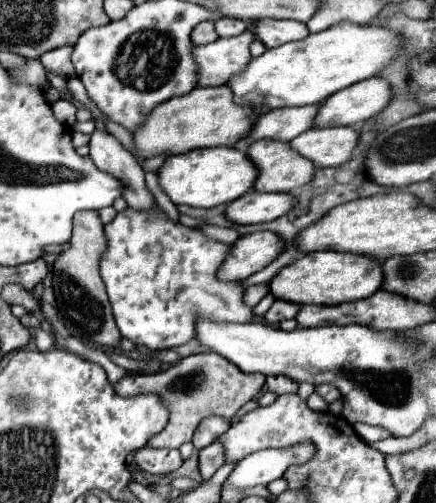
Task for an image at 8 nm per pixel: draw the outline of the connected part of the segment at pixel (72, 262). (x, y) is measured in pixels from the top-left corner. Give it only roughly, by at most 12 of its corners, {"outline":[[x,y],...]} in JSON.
{"outline":[[98,212],[74,216],[52,266],[58,312],[78,338],[116,348],[98,270],[106,250]]}

